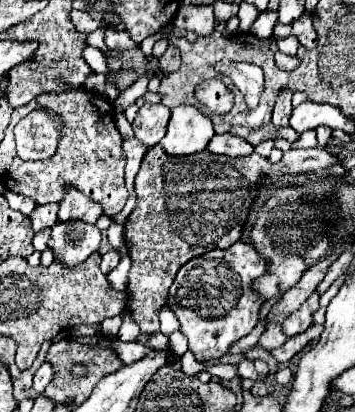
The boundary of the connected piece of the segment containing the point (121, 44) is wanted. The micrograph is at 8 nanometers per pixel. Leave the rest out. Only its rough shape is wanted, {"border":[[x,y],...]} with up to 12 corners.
{"border":[[105,30],[105,44],[111,50],[137,46],[127,32]]}

